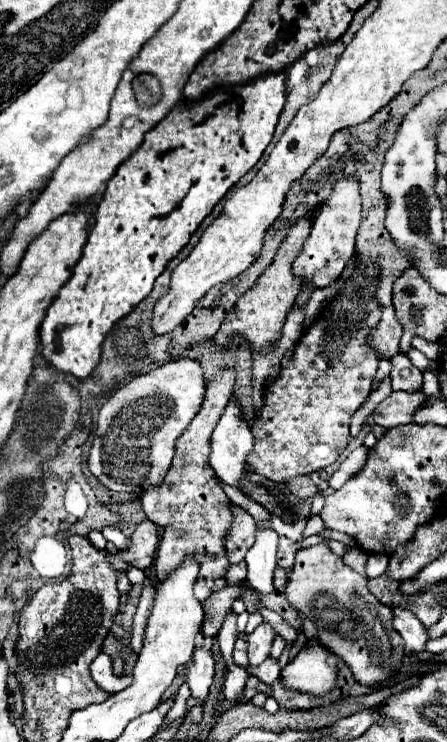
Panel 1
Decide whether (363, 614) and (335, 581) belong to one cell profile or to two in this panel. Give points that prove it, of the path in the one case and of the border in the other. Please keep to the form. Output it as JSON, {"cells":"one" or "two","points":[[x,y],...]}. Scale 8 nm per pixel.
{"cells":"one","points":[[345,600]]}

